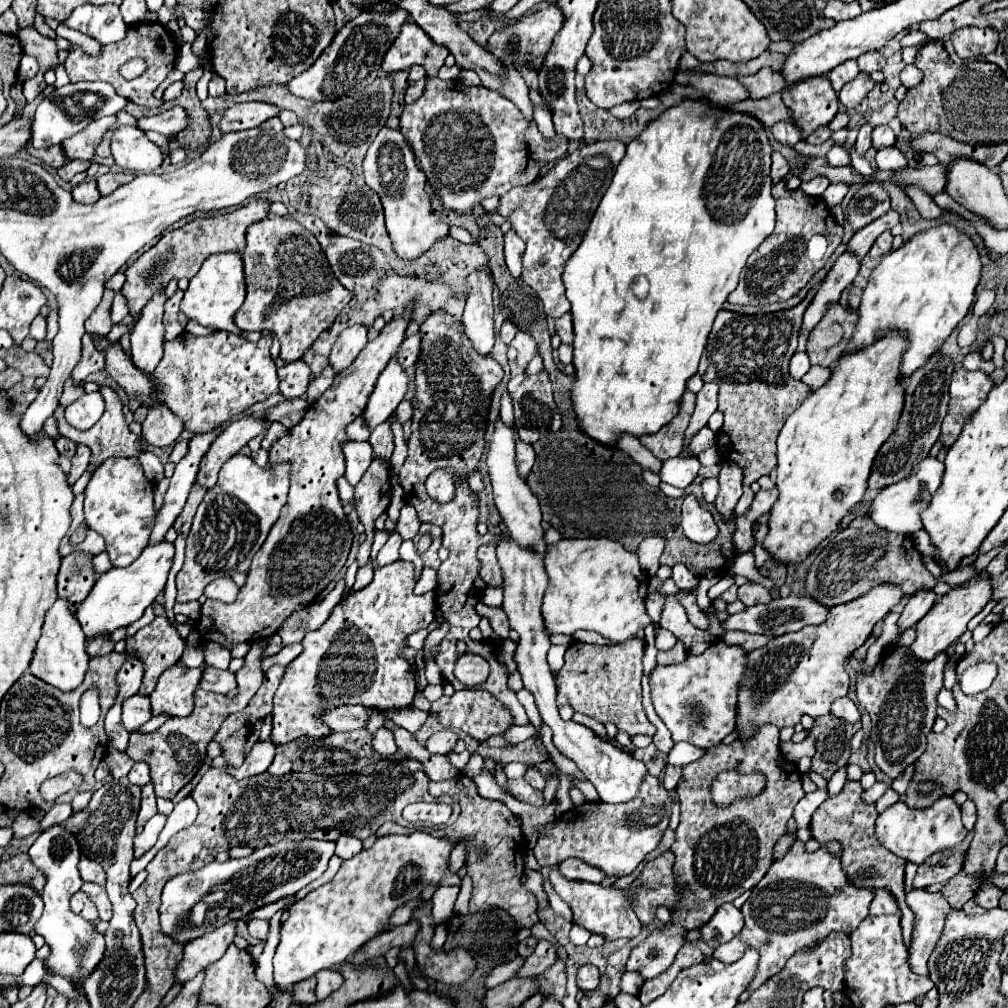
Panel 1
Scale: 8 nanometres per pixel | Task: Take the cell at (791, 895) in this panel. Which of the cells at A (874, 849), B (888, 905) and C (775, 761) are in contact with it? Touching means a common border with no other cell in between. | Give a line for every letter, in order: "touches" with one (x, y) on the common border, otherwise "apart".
A: touches (851, 881)
B: touches (870, 903)
C: touches (763, 876)

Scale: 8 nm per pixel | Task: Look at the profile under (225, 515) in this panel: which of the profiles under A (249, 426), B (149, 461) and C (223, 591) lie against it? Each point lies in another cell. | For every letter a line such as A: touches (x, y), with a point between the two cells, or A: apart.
A: touches (220, 469)
B: apart
C: touches (213, 580)

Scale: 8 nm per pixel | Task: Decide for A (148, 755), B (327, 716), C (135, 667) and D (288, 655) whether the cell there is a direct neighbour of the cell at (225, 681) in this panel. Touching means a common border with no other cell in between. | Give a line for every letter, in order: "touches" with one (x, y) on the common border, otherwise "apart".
A: touches (212, 691)
B: apart
C: apart
D: apart

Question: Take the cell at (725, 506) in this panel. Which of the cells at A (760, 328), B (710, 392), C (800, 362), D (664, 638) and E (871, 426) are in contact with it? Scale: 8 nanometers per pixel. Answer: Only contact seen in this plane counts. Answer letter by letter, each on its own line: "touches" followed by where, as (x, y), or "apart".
A: touches (741, 482)
B: apart
C: apart
D: apart
E: apart

